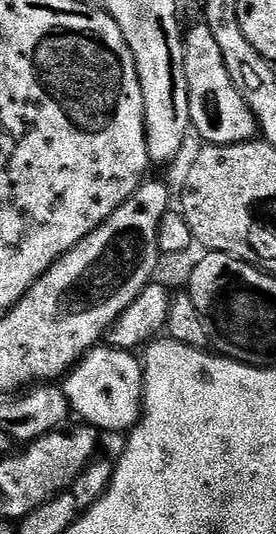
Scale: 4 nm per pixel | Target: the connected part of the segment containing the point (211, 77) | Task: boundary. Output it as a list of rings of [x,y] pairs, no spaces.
[[[197,22],[193,29],[185,32],[185,57],[187,86],[189,87],[189,109],[191,128],[210,144],[245,144],[258,135],[259,125],[240,87],[223,62],[223,53],[211,30],[204,22]]]

